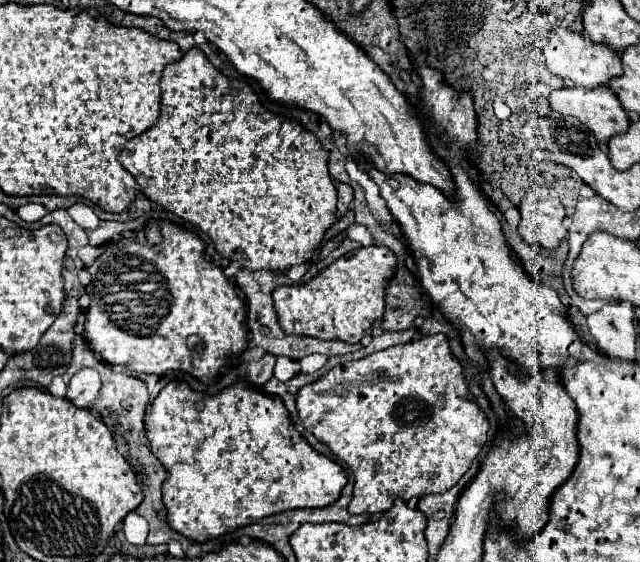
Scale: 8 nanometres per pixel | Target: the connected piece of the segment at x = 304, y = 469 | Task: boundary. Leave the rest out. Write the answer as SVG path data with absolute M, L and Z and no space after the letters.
M171 380L153 400L145 414L145 430L151 452L165 466L169 478L163 484L167 522L189 540L205 542L255 520L293 508L323 508L333 504L347 476L339 464L313 449L295 430L289 412L279 396L239 380L217 396L195 392L183 380Z

